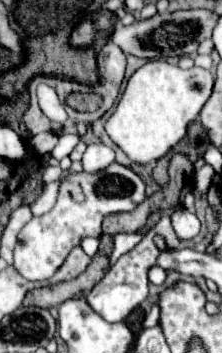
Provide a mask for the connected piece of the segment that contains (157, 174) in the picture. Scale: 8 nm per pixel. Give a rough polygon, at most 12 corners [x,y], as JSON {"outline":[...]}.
{"outline":[[171,153],[161,157],[153,169],[153,179],[165,187]]}

